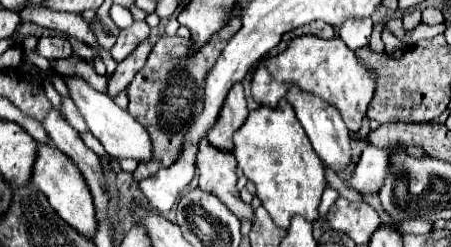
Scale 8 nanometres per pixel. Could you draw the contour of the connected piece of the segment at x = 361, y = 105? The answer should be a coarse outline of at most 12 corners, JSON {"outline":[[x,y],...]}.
{"outline":[[303,35],[265,59],[251,93],[275,107],[289,85],[359,131],[375,81],[343,39]]}

